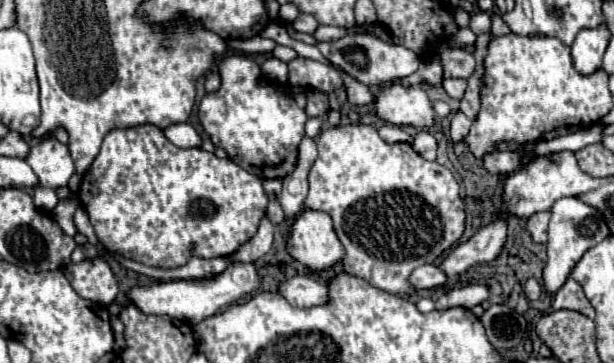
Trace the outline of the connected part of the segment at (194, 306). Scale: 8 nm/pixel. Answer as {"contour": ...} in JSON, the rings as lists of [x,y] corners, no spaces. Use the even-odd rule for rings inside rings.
{"contour":[[[234,263],[222,275],[216,275],[212,279],[200,279],[200,281],[178,279],[178,281],[148,285],[148,287],[132,287],[126,291],[126,299],[146,315],[170,315],[176,319],[184,319],[190,325],[198,325],[202,319],[212,317],[222,307],[252,293],[254,289],[256,289],[256,273],[246,269],[242,263]]]}

